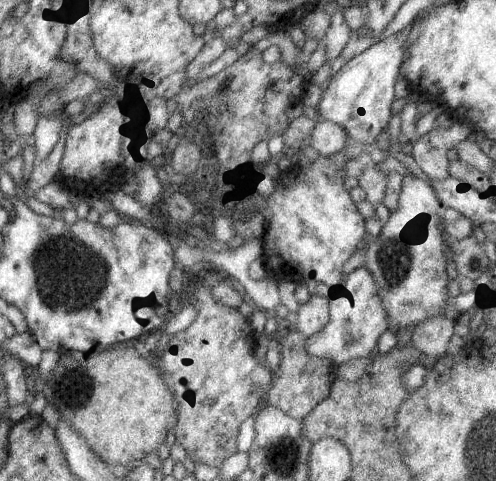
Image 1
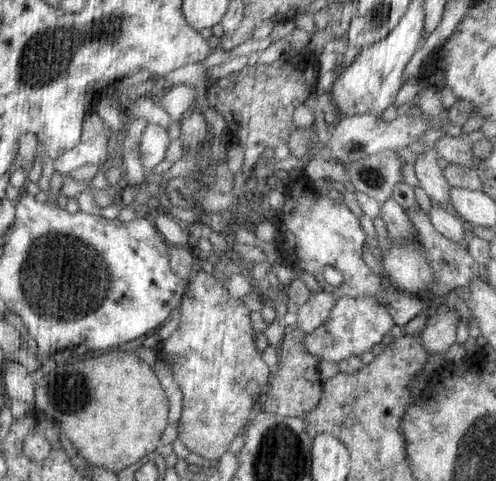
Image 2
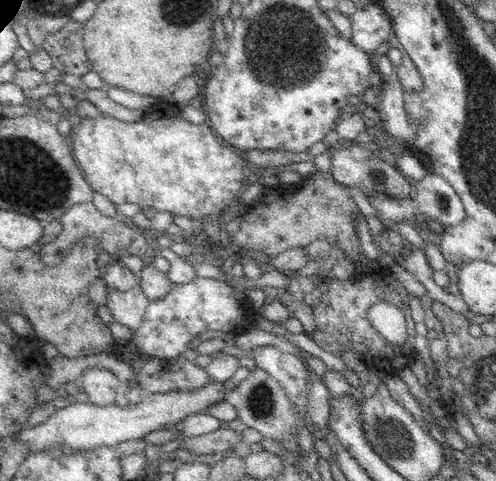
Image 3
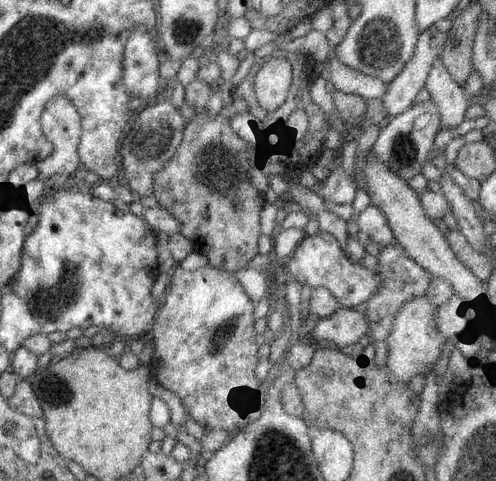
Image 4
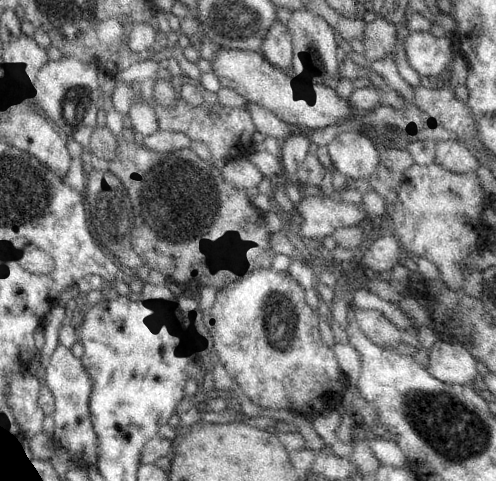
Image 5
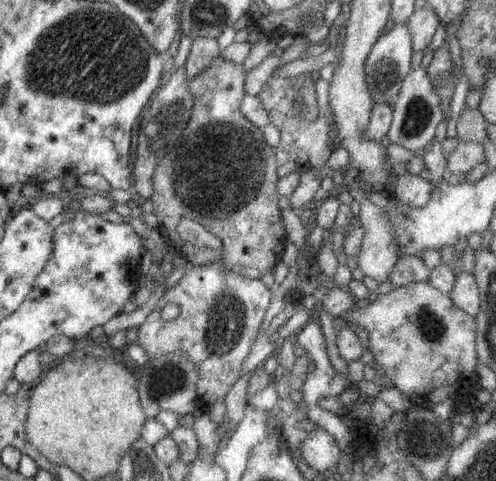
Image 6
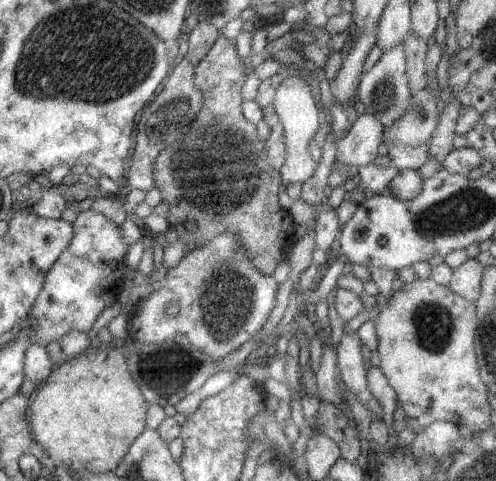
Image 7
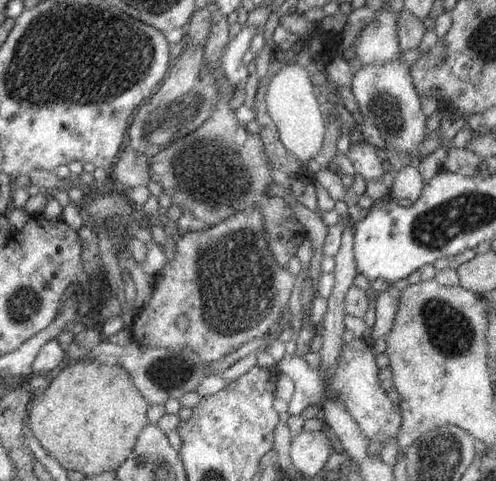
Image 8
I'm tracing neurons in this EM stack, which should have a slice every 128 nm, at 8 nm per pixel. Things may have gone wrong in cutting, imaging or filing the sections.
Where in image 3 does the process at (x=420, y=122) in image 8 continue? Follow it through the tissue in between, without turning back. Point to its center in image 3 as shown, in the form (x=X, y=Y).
(x=394, y=435)

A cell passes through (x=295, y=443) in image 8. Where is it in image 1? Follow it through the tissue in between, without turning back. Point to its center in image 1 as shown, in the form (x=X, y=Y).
(x=329, y=462)

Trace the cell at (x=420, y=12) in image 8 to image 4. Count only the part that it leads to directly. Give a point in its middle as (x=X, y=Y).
(x=453, y=102)

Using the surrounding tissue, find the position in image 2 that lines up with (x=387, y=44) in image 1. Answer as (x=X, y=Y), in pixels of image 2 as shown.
(x=389, y=41)

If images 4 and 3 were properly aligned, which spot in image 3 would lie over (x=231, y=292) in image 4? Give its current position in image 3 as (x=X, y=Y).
(x=207, y=205)

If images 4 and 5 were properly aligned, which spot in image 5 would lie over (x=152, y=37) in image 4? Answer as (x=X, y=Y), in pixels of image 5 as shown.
(x=49, y=138)

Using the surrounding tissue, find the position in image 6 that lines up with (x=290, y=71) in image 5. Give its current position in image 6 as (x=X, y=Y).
(x=384, y=129)

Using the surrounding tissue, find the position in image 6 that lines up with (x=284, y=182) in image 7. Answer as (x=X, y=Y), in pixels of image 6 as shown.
(x=285, y=181)

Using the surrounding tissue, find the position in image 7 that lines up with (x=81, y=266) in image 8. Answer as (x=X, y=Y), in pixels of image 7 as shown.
(x=78, y=263)

